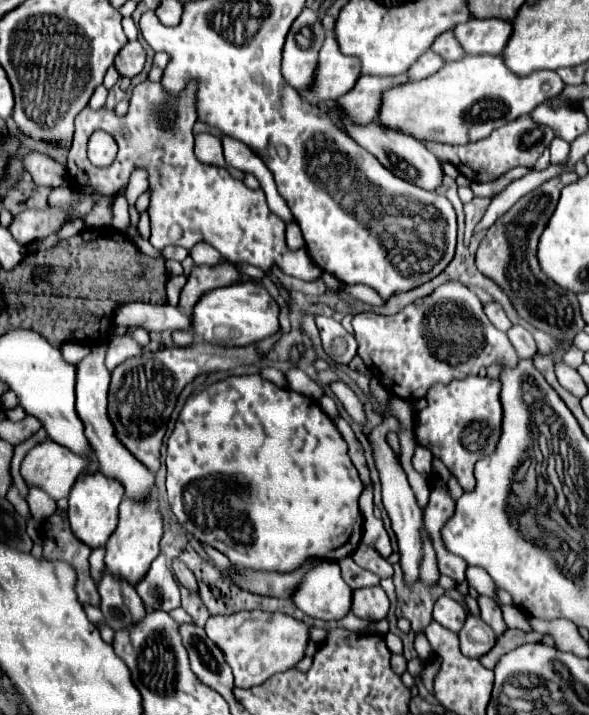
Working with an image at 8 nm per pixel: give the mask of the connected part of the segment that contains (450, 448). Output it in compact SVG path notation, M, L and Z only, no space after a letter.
M469 376L449 384L435 384L427 394L427 408L415 416L415 438L429 448L457 478L465 492L475 488L473 466L483 456L491 454L501 436L501 382L487 376Z

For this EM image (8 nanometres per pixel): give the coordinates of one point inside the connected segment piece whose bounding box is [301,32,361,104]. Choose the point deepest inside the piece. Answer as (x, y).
(336, 75)

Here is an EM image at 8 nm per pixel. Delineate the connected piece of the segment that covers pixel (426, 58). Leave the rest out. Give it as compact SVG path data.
M425 52L413 66L411 66L411 70L407 72L407 76L409 76L409 80L421 80L421 78L427 78L427 76L431 76L431 74L435 74L435 72L439 72L439 68L443 68L443 60L441 60L441 56L435 56L435 52Z

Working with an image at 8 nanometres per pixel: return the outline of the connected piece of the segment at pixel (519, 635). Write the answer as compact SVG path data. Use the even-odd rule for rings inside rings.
M507 628L507 632L497 636L495 648L491 648L491 652L487 652L487 656L481 658L481 664L485 664L487 668L493 668L503 654L507 654L507 652L511 652L523 644L529 644L529 642L541 642L543 638L545 636L537 634L537 632L523 632L523 630Z

